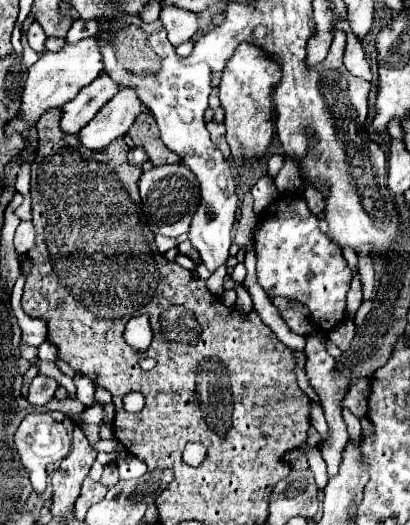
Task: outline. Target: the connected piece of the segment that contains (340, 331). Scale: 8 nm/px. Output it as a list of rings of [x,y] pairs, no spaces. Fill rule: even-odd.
[[[352,319],[342,321],[338,327],[334,327],[330,331],[330,341],[334,341],[342,351],[346,351],[350,341],[352,341],[352,337],[354,337],[354,329],[356,329],[356,325],[354,325]]]

